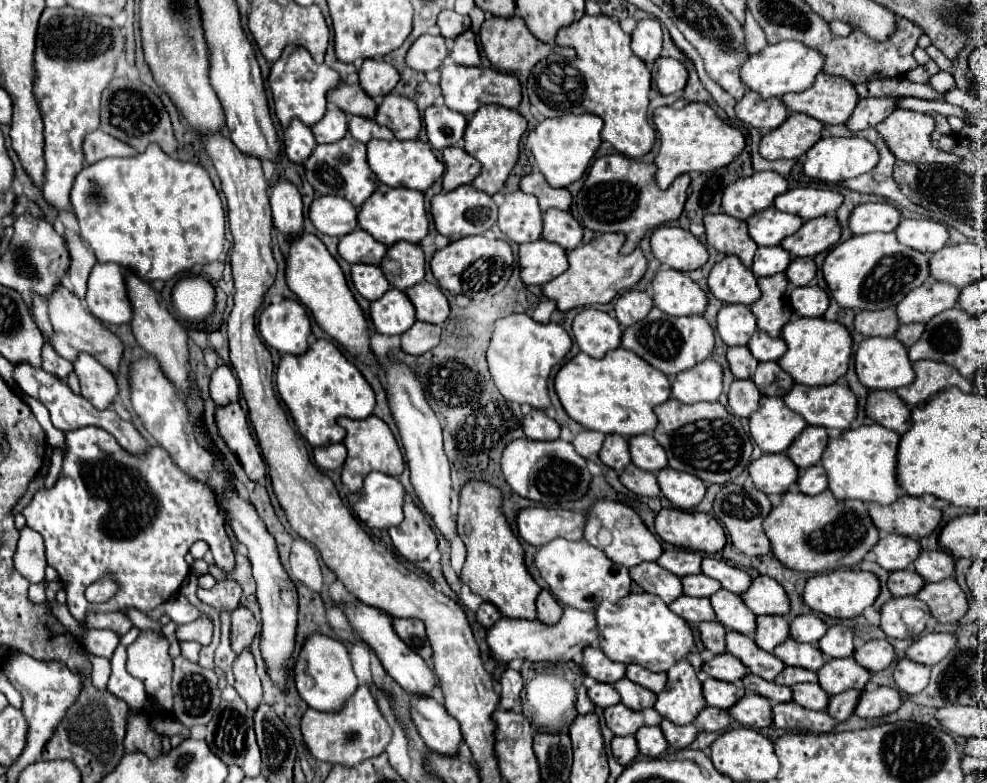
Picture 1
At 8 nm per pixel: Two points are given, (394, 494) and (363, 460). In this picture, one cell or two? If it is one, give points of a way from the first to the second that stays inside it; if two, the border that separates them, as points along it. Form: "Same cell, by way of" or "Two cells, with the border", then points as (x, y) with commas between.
Two cells, with the border (349, 493), (359, 492), (362, 489), (364, 478), (366, 478), (366, 476), (368, 476), (370, 472), (378, 471), (398, 478)

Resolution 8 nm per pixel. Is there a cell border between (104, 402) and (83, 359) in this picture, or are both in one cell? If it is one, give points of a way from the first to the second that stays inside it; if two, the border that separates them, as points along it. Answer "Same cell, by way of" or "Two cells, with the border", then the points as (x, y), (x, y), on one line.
Same cell, by way of (98, 394)

